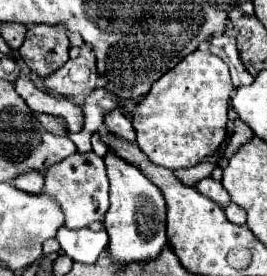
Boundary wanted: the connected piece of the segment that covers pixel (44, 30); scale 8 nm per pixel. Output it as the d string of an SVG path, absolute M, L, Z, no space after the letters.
M34 24L26 30L24 44L20 46L20 58L40 76L46 76L68 60L70 40L62 26Z

